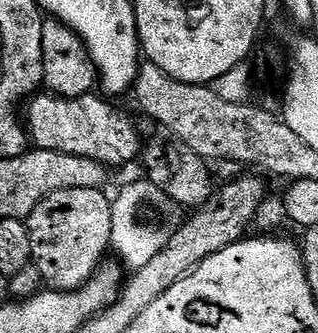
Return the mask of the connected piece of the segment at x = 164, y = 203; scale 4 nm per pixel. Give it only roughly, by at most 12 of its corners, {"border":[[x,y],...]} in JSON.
{"border":[[140,178],[111,199],[111,249],[129,271],[152,262],[169,229],[140,222],[152,208],[181,211],[162,188]]}

